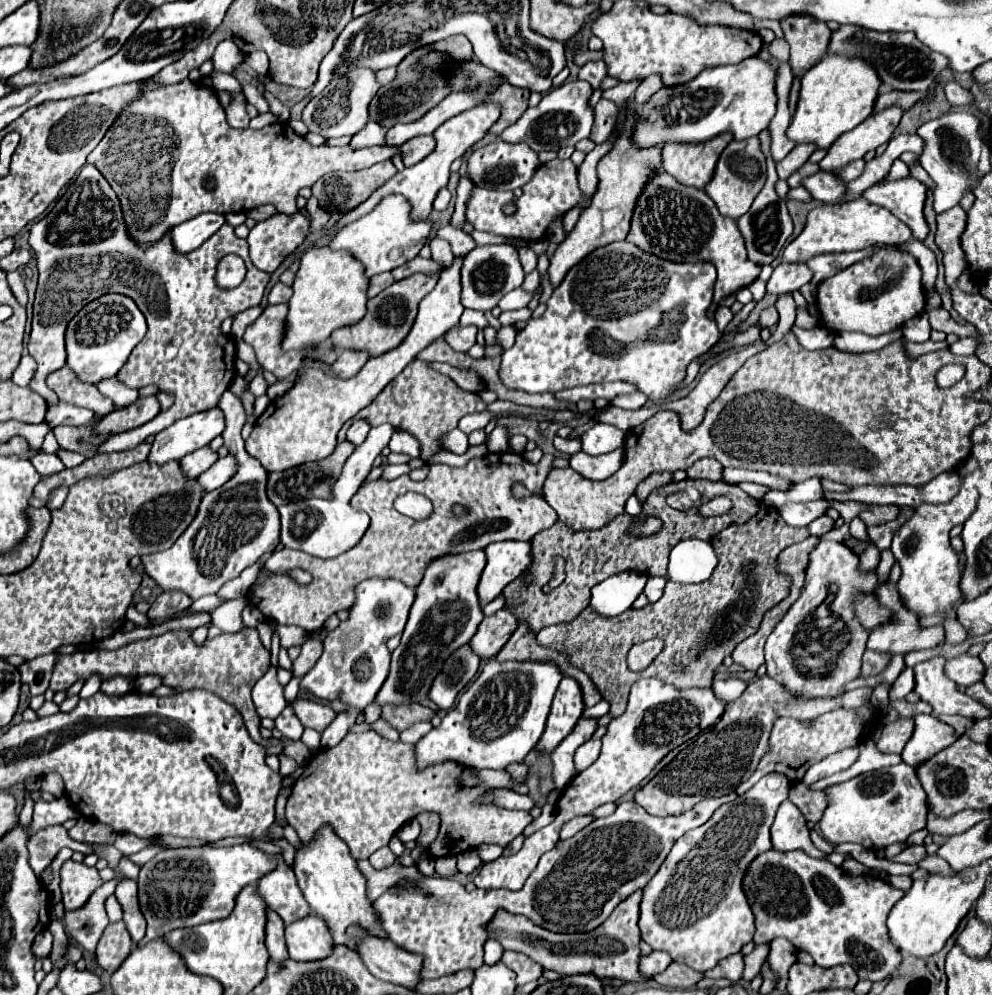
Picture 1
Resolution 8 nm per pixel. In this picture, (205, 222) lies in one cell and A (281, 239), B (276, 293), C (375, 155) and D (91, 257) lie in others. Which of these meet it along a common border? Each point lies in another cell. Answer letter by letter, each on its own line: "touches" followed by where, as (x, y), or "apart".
A: apart
B: apart
C: touches (196, 216)
D: touches (196, 247)

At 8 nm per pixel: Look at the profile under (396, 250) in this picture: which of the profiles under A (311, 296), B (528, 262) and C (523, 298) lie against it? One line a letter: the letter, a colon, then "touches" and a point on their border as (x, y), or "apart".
A: touches (352, 256)
B: apart
C: apart

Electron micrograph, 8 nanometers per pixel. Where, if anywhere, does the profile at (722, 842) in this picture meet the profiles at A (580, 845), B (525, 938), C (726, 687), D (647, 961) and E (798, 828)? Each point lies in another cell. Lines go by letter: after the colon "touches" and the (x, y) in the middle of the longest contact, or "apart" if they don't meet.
A: touches (683, 834)
B: touches (639, 913)
C: apart
D: touches (664, 951)
E: touches (774, 819)

